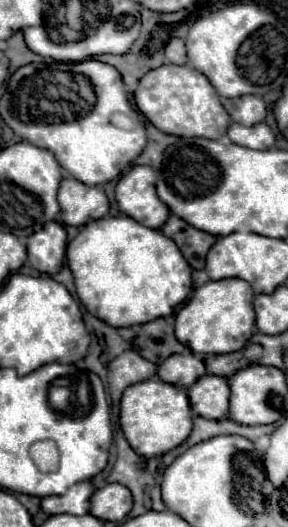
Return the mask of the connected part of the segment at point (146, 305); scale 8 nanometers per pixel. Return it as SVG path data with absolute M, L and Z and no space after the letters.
M127 215L83 225L67 247L67 263L81 303L111 327L131 327L173 315L193 287L191 267L177 245L161 231L147 229Z

